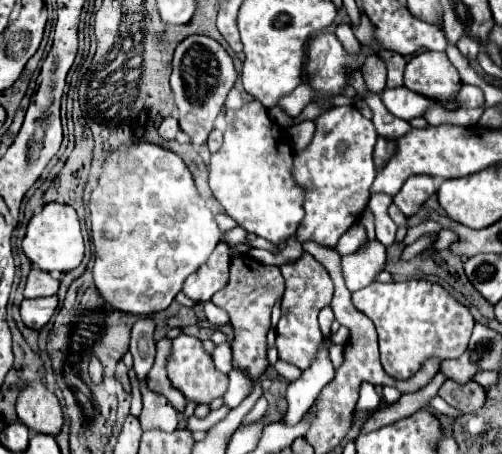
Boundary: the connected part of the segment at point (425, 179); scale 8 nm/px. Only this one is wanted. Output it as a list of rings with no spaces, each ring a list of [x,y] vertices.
[[[411,176],[401,192],[393,198],[395,206],[409,218],[419,212],[419,208],[435,194],[435,180],[429,176]]]

